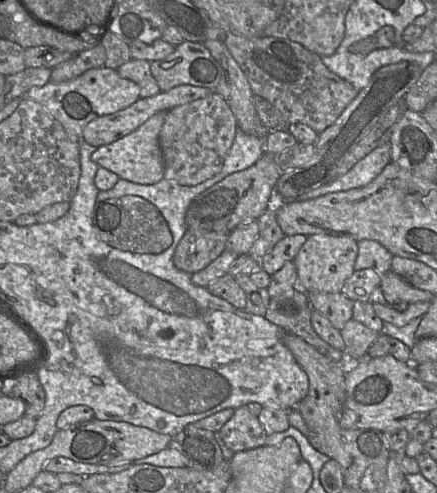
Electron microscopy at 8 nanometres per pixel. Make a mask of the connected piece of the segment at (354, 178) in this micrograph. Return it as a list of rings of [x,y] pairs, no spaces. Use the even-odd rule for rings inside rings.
[[[391,142],[378,146],[358,161],[346,174],[336,178],[330,184],[302,194],[296,198],[283,199],[274,192],[274,206],[281,206],[294,201],[307,201],[326,194],[360,188],[372,182],[391,161]]]

